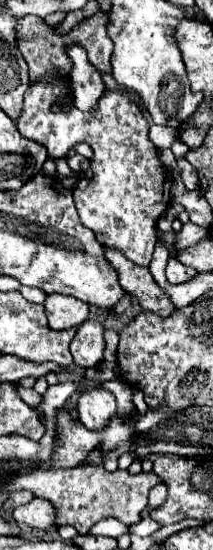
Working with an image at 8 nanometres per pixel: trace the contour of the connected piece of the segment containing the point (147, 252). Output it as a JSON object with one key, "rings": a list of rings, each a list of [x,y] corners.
{"rings":[[[44,74],[38,82],[30,84],[24,96],[24,108],[20,112],[20,118],[16,120],[18,132],[24,138],[44,144],[52,158],[66,157],[69,149],[81,142],[86,142],[92,148],[94,156],[90,158],[90,166],[78,174],[76,186],[72,190],[80,222],[96,234],[96,240],[102,246],[120,250],[128,260],[138,266],[148,266],[156,246],[156,222],[166,212],[170,202],[170,180],[164,172],[164,164],[156,156],[156,146],[148,136],[148,122],[142,110],[124,92],[106,90],[92,112],[80,112],[70,96],[68,82],[54,82],[52,76],[54,74]]]}

